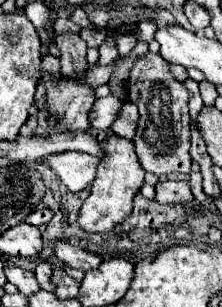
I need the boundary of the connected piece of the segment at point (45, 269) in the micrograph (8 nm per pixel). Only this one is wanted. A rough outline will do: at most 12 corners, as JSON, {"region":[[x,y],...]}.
{"region":[[38,263],[34,275],[40,287],[54,291],[50,283],[52,267],[48,263]]}

